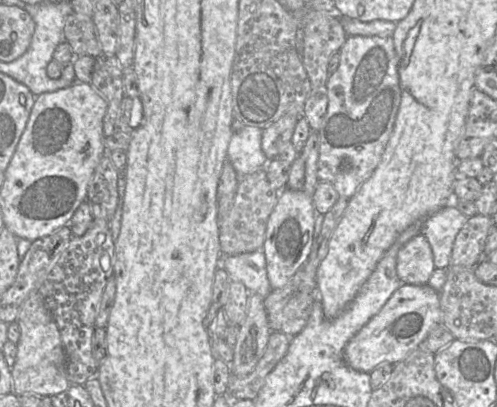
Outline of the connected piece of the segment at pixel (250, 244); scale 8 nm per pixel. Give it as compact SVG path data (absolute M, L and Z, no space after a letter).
M266 167L244 176L238 176L237 191L232 206L219 221L222 256L236 256L263 249L268 220L276 207L280 191L271 185Z

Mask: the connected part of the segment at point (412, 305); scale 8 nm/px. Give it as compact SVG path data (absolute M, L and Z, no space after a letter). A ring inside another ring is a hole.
M428 283L402 284L380 312L346 344L343 360L352 369L366 373L371 373L383 362L395 365L417 349L430 332L441 324L441 320L439 292Z

